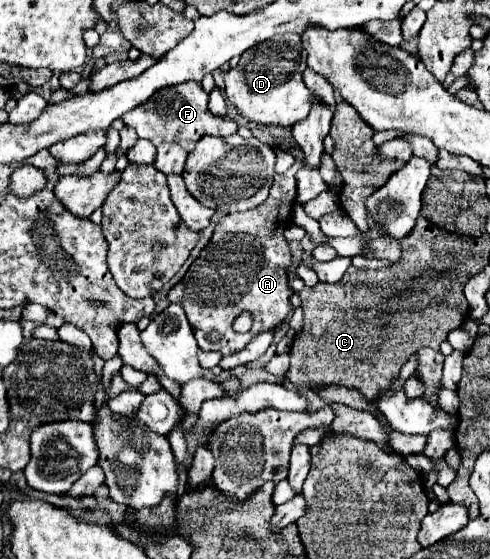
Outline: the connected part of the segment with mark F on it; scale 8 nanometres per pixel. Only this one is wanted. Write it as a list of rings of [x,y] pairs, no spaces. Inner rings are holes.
[[[194,82],[178,84],[174,88],[162,88],[162,92],[156,92],[146,104],[142,104],[142,108],[134,108],[126,112],[122,118],[126,126],[132,126],[136,130],[138,138],[146,138],[154,146],[160,146],[164,142],[176,142],[186,152],[190,152],[196,146],[196,142],[206,134],[228,136],[238,130],[238,124],[232,118],[214,116],[208,110],[208,94],[200,84]]]

